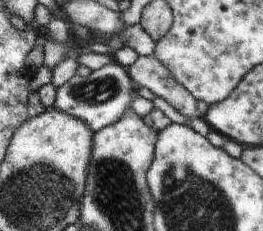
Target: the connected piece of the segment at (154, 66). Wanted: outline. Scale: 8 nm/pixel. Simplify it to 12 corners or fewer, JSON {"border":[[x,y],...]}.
{"border":[[154,54],[138,55],[127,71],[188,118],[197,100]]}

